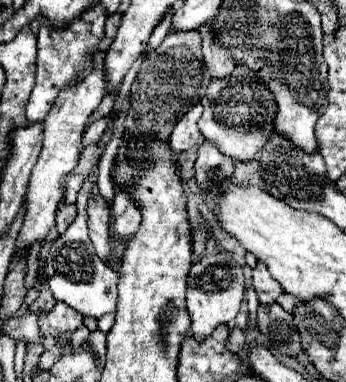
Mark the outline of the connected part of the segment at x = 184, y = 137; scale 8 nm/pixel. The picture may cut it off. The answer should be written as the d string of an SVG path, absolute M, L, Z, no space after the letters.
M196 104L194 108L190 108L190 112L186 112L186 116L182 116L178 120L178 124L174 126L174 132L170 134L168 142L170 142L170 148L180 154L180 152L186 152L190 150L192 146L196 146L200 142L200 130L196 126L198 118L202 114L202 104Z

